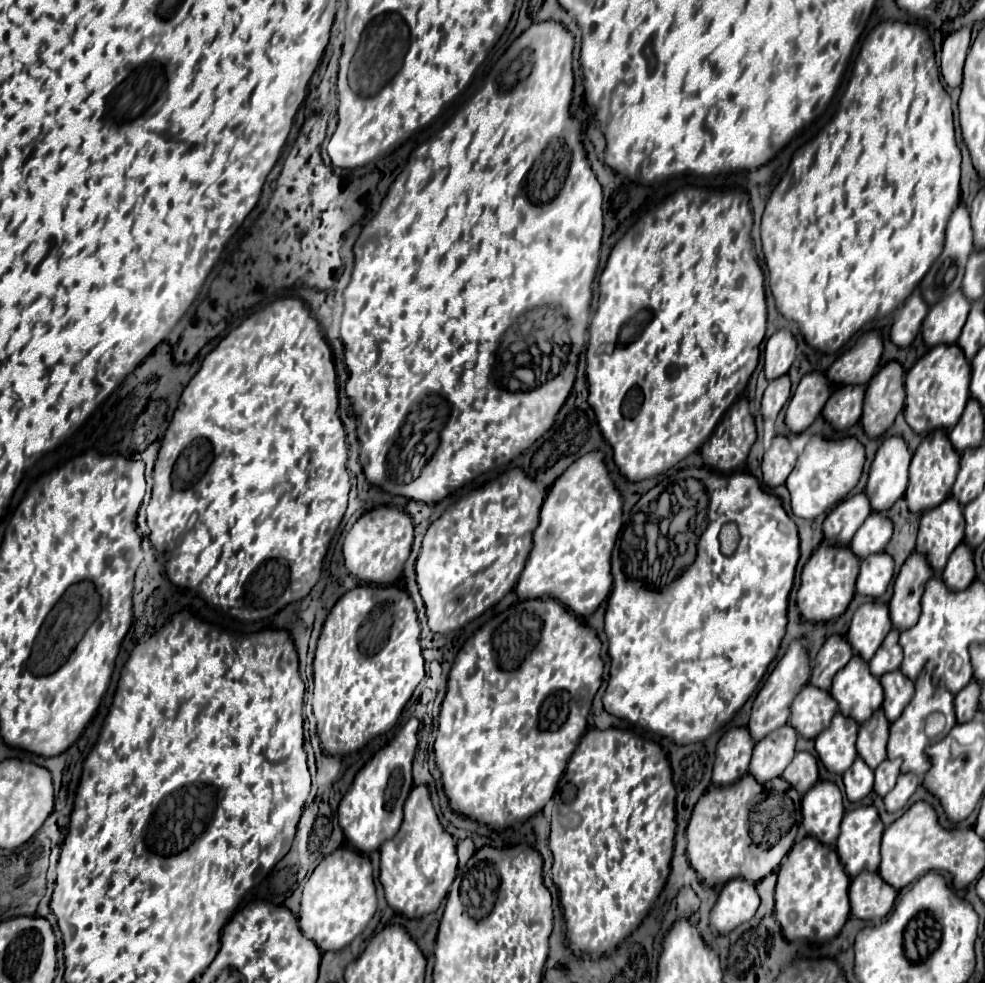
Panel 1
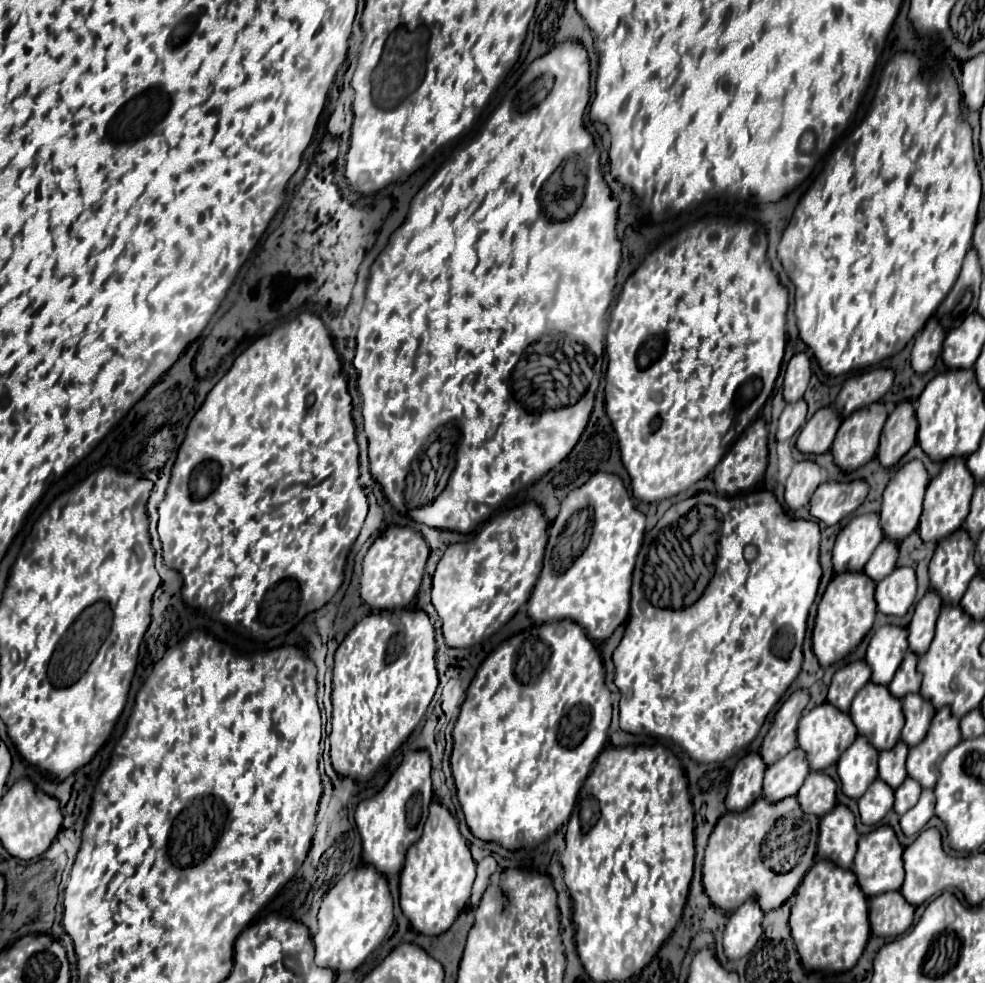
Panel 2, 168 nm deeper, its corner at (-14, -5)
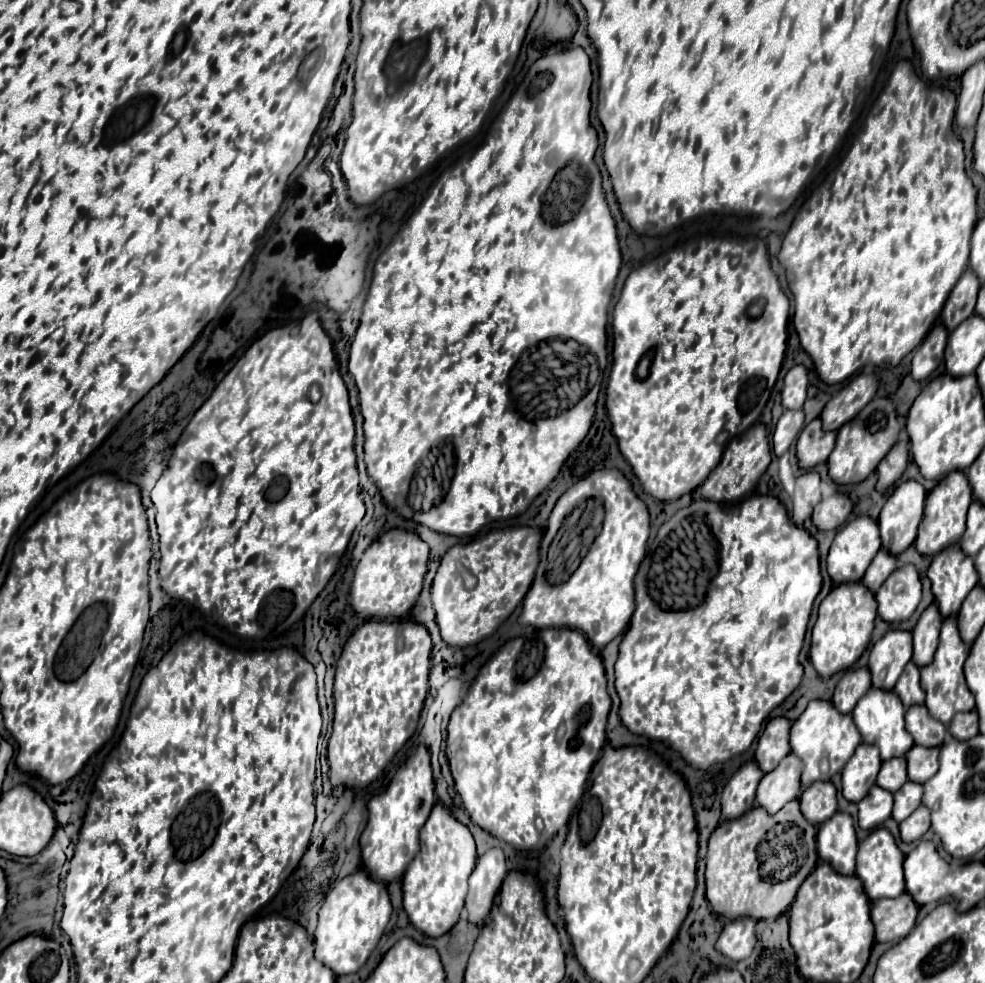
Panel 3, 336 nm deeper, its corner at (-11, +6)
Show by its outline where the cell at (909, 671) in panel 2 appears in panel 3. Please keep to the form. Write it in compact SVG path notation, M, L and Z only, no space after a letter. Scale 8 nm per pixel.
M909 662L905 666L905 672L901 674L901 680L897 680L895 694L901 698L905 708L925 702L925 690L919 684L919 668L913 662Z

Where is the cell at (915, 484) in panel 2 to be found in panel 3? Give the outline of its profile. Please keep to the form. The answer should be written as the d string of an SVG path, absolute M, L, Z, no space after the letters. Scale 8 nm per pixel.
M913 480L899 484L891 492L879 516L881 542L885 552L899 556L915 542L917 526L923 518L923 504L925 490Z

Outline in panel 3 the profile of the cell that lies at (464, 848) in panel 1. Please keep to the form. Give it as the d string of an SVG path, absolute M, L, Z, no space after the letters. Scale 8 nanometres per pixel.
M491 848L479 856L477 866L469 876L469 894L465 900L465 910L471 924L485 924L493 908L493 898L501 890L507 872L509 870L505 866L505 854L501 848Z

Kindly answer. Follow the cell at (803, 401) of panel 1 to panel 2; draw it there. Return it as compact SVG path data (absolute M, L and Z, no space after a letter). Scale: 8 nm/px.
M822 407L818 409L800 429L800 435L796 439L796 447L802 453L824 453L832 447L832 439L836 437L836 431L840 427L840 415L836 409Z

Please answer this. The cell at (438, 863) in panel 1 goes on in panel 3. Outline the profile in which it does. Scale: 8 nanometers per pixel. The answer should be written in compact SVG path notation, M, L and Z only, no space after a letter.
M435 804L429 820L421 828L421 852L409 864L403 876L403 906L411 924L431 936L439 938L447 934L459 920L465 904L467 878L475 868L475 840L465 824L455 820L443 804Z

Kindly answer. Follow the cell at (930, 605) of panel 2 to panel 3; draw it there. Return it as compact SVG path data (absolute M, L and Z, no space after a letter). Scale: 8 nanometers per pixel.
M931 604L919 618L913 630L913 662L923 668L933 662L935 650L939 646L939 632L941 632L943 618L937 612L937 606Z

